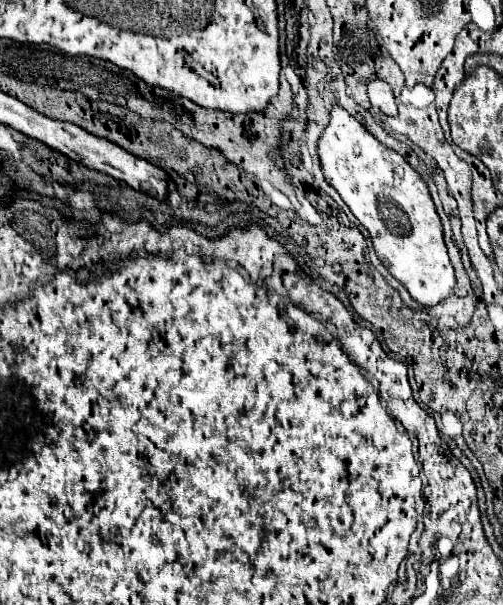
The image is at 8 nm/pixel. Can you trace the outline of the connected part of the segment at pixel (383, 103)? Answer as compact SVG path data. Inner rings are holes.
M371 81L369 83L369 99L371 99L371 107L395 117L397 115L397 101L395 95L391 91L391 87L385 81Z

